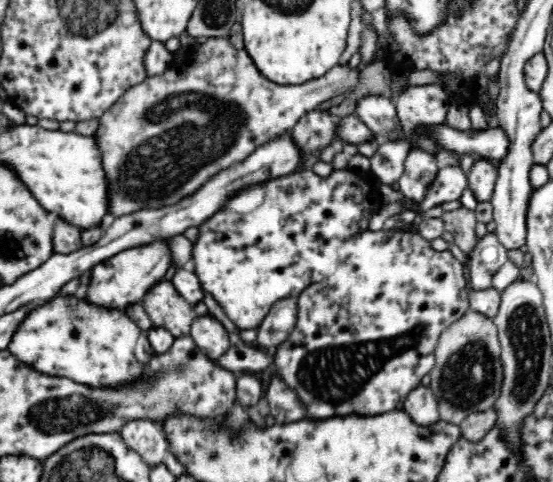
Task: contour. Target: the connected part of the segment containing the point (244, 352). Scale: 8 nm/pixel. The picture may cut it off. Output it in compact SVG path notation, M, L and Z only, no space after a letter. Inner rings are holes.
M241 342L231 346L223 356L213 361L233 373L244 373L246 369L265 370L274 361L274 357L265 355L255 345Z

